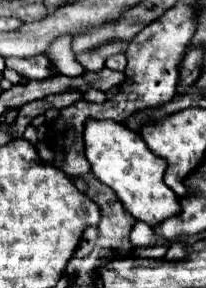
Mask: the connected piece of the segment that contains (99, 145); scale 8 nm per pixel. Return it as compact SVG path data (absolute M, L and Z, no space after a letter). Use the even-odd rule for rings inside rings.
M87 120L83 130L83 142L85 142L85 156L91 164L91 172L97 180L113 188L123 202L125 210L137 218L147 222L149 226L155 226L163 222L169 216L175 216L179 212L179 200L177 194L171 192L169 186L163 182L163 174L167 168L167 162L155 156L143 138L127 128L121 122L115 120Z

